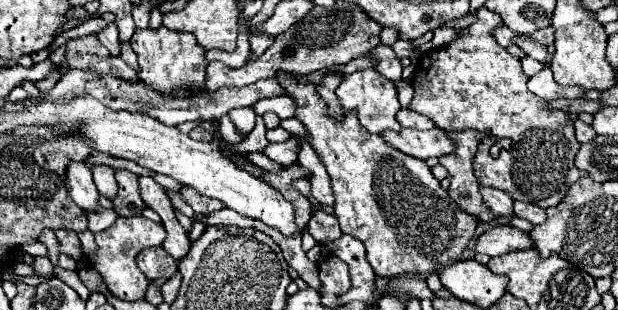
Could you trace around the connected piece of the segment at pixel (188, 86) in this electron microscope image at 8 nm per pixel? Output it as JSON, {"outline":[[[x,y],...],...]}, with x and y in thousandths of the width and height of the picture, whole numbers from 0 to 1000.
{"outline":[[[265,84],[259,97],[227,97],[217,103],[214,161],[223,181],[223,258],[246,277],[252,297],[278,303],[285,290],[298,290],[307,310],[314,290],[330,290],[333,277],[333,161],[311,129],[301,103],[278,103]]]}

